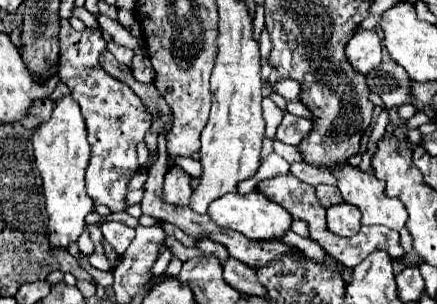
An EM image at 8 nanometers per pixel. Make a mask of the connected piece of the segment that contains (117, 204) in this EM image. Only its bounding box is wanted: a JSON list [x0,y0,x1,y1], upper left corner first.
[59,20,151,212]

